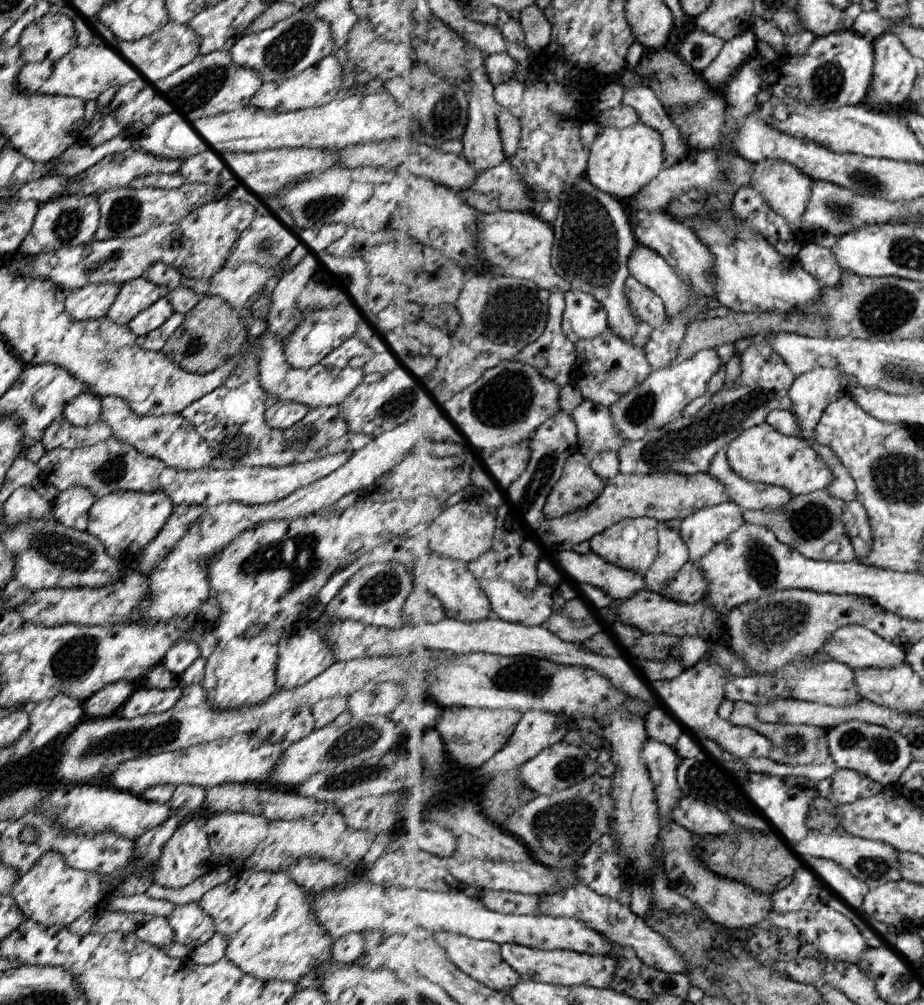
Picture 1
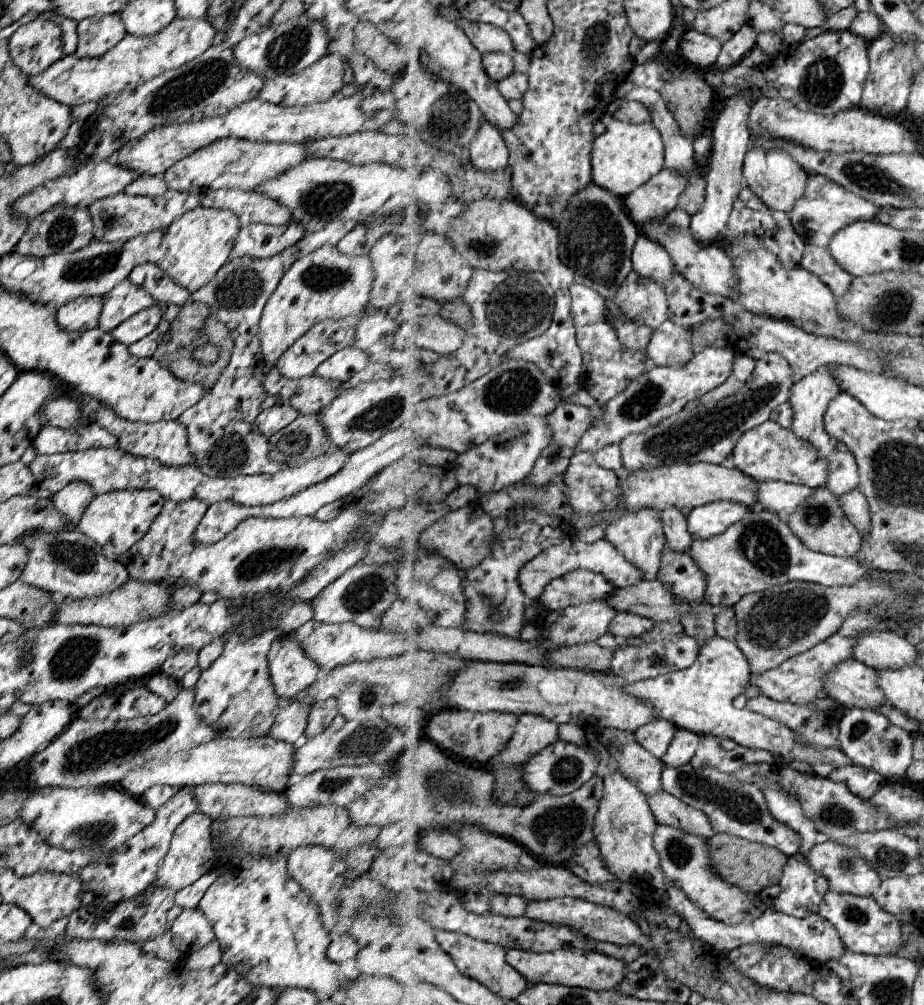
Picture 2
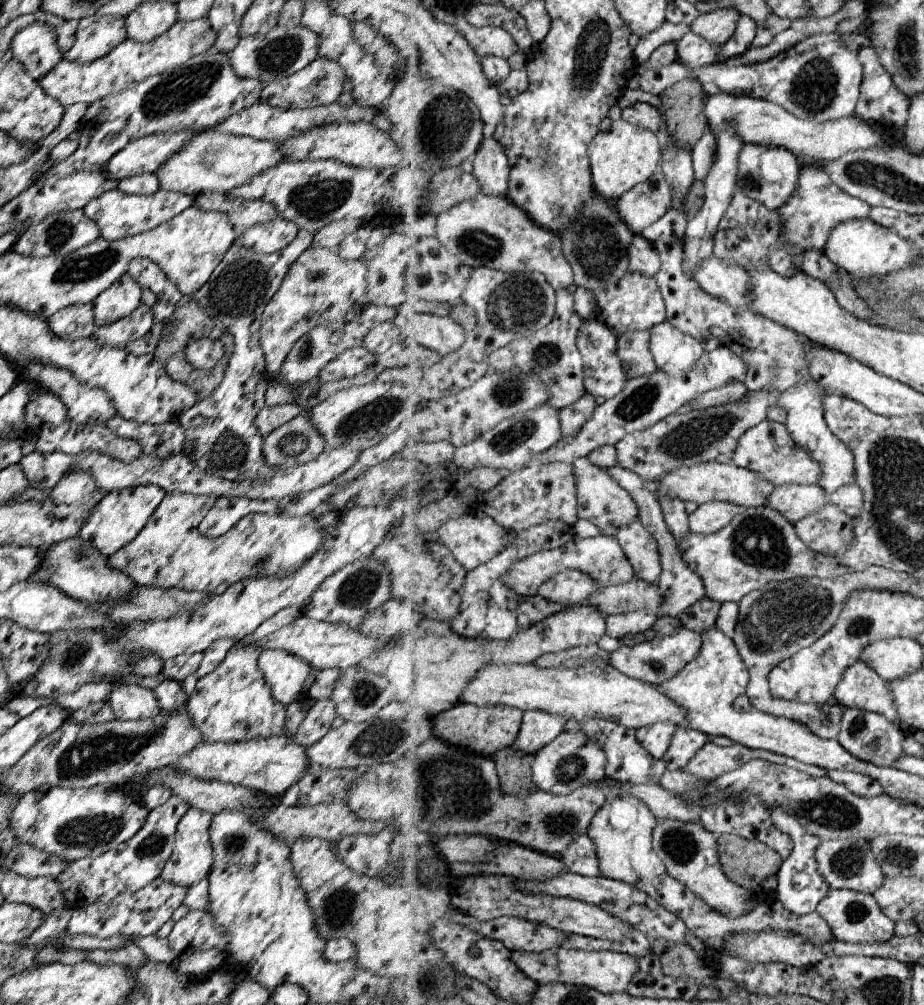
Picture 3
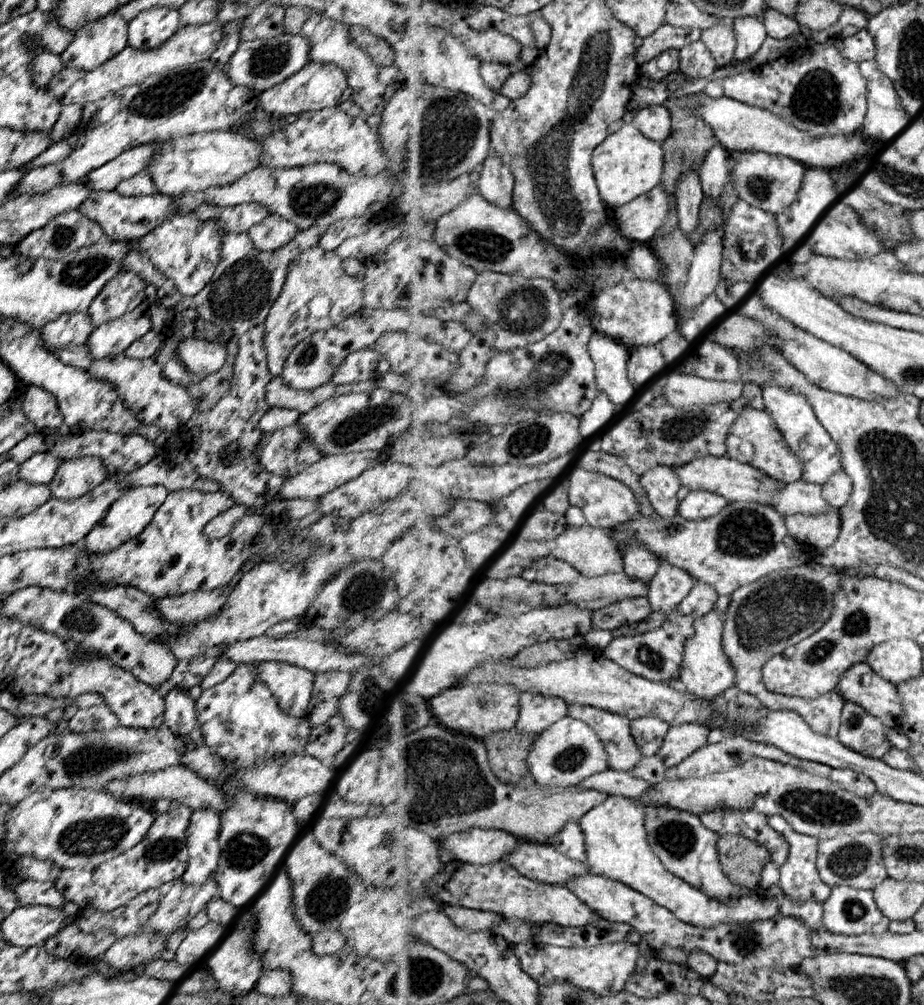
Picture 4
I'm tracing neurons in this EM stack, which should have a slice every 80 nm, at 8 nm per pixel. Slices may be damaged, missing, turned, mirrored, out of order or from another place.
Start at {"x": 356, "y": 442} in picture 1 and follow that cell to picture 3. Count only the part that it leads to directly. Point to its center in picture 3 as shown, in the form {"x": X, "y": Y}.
{"x": 221, "y": 438}

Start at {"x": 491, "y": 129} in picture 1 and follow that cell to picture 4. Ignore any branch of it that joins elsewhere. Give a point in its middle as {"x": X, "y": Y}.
{"x": 497, "y": 183}

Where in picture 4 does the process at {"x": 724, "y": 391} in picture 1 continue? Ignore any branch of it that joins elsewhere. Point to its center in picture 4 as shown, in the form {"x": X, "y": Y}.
{"x": 659, "y": 435}

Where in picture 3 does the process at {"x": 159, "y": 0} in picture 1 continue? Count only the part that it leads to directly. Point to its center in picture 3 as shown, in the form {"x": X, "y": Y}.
{"x": 149, "y": 21}

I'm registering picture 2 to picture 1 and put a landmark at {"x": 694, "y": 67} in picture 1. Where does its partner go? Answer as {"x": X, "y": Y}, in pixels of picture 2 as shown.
{"x": 697, "y": 64}

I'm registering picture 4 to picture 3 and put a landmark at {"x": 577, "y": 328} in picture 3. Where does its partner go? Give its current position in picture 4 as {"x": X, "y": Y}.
{"x": 588, "y": 337}

